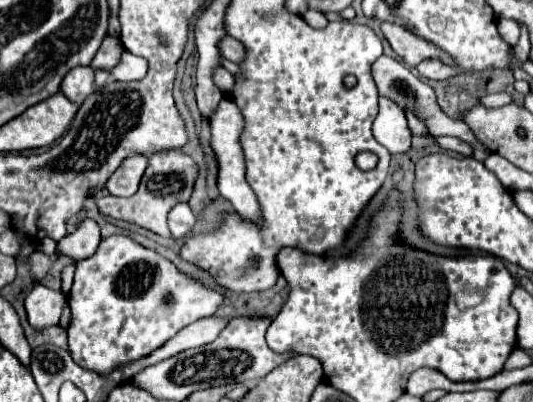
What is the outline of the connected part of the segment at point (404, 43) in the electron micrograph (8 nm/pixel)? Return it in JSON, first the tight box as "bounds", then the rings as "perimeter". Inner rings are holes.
{"bounds":[382,21,454,67],"perimeter":[[[384,21],[382,33],[406,65],[414,67],[414,65],[418,65],[420,61],[426,61],[426,59],[436,59],[436,61],[442,61],[446,65],[454,65],[452,57],[448,57],[448,53],[444,53],[438,45],[432,45],[430,41],[416,37],[412,31],[404,29],[402,25]]]}

